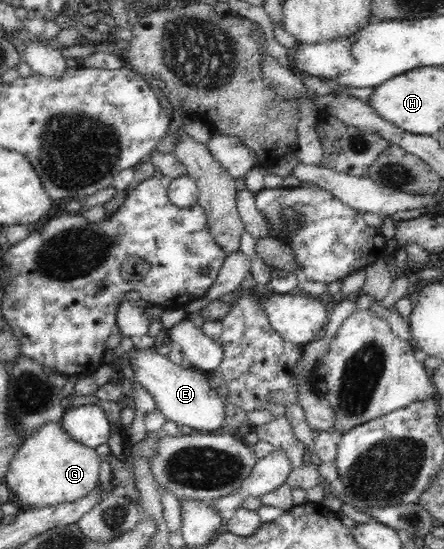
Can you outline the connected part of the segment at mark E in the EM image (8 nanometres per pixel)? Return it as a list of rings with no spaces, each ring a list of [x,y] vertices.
[[[130,349],[128,361],[134,370],[134,378],[154,397],[157,409],[166,420],[178,424],[179,427],[190,427],[196,432],[215,434],[221,431],[226,418],[226,407],[218,393],[210,387],[207,373],[174,364],[166,357],[160,357],[153,349]]]

